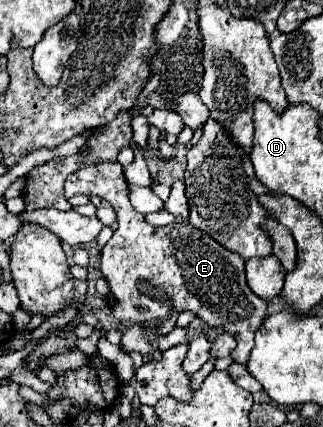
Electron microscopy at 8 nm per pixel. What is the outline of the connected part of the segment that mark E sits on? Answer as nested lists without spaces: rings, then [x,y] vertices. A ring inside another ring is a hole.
[[[102,162],[102,164],[86,166],[86,178],[80,178],[80,170],[70,174],[64,182],[64,194],[102,196],[112,204],[112,208],[118,214],[118,230],[104,244],[102,256],[100,256],[100,270],[108,280],[112,296],[120,300],[120,304],[116,304],[116,316],[114,316],[118,318],[118,322],[126,326],[132,326],[132,324],[154,326],[154,322],[158,322],[160,318],[170,316],[172,310],[192,310],[208,326],[222,326],[226,332],[234,334],[238,346],[232,350],[232,358],[238,364],[246,364],[248,352],[252,350],[252,344],[254,344],[254,332],[266,318],[266,302],[248,288],[246,270],[244,270],[246,260],[240,254],[230,252],[228,248],[222,248],[222,244],[218,244],[214,238],[200,232],[192,224],[186,224],[174,230],[174,238],[168,226],[162,226],[162,228],[150,226],[144,220],[144,216],[132,208],[128,200],[128,186],[124,180],[124,172],[118,162]]]

